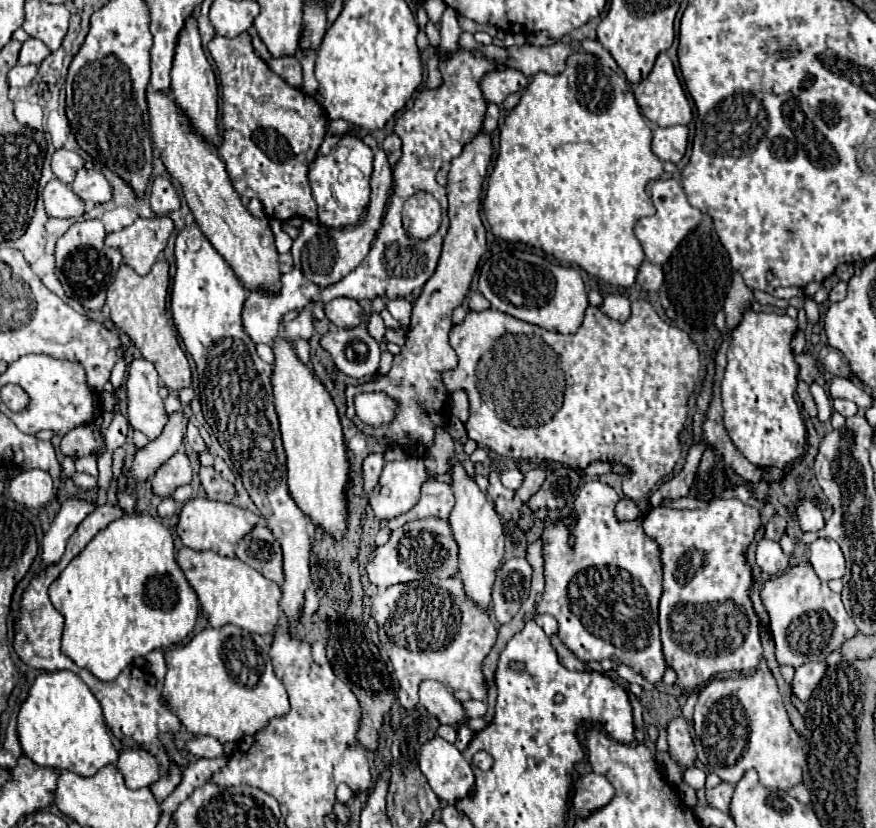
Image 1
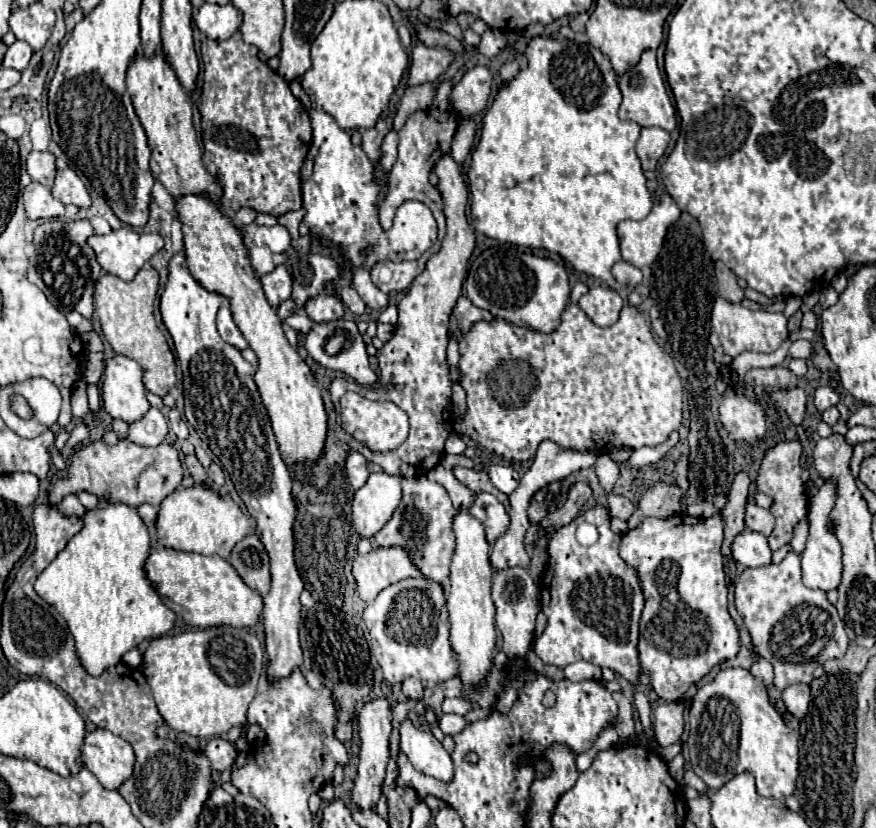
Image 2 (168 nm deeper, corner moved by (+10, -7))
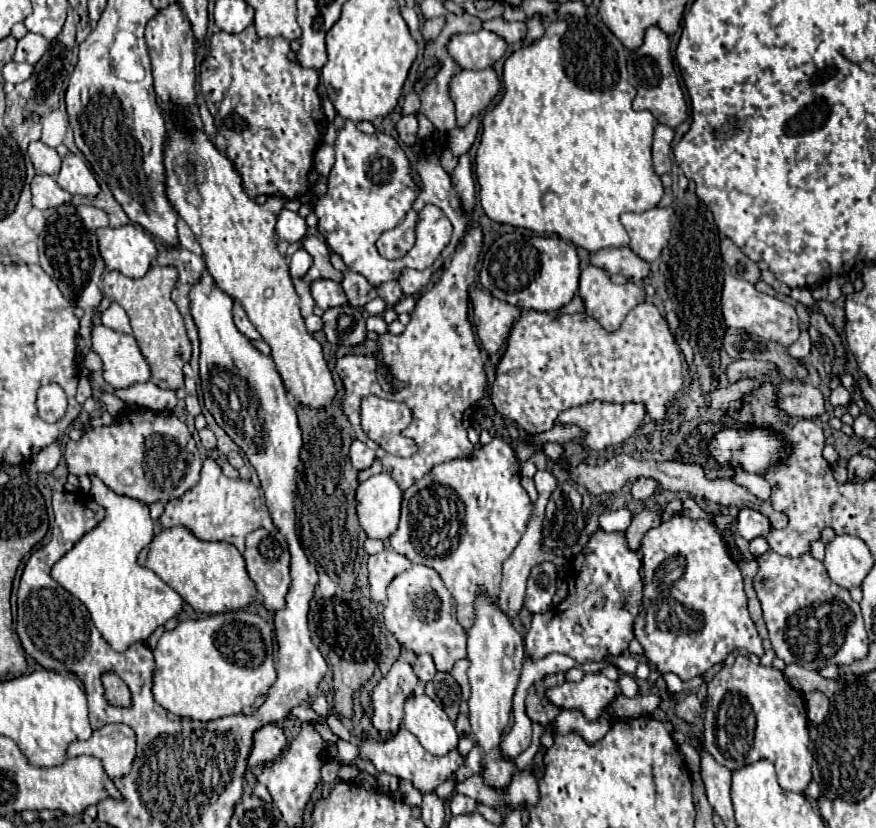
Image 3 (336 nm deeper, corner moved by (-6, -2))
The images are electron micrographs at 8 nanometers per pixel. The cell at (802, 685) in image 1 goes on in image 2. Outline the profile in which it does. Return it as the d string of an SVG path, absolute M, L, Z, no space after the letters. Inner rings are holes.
M792 684L792 686L788 686L788 688L782 692L782 700L784 700L788 712L790 712L794 718L802 720L802 718L806 716L806 712L808 712L812 702L808 684Z

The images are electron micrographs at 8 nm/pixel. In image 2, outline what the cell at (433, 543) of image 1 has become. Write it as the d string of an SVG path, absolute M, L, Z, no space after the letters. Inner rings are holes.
M376 548L364 556L356 556L352 574L358 584L358 596L364 602L372 602L380 590L394 582L422 576L402 548Z

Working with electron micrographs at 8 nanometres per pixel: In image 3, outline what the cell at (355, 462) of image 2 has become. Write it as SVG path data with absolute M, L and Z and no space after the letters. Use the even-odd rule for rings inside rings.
M354 441L352 447L350 447L350 459L352 459L352 465L358 469L358 471L364 471L364 469L370 469L372 463L374 463L374 451L368 449L362 441Z

